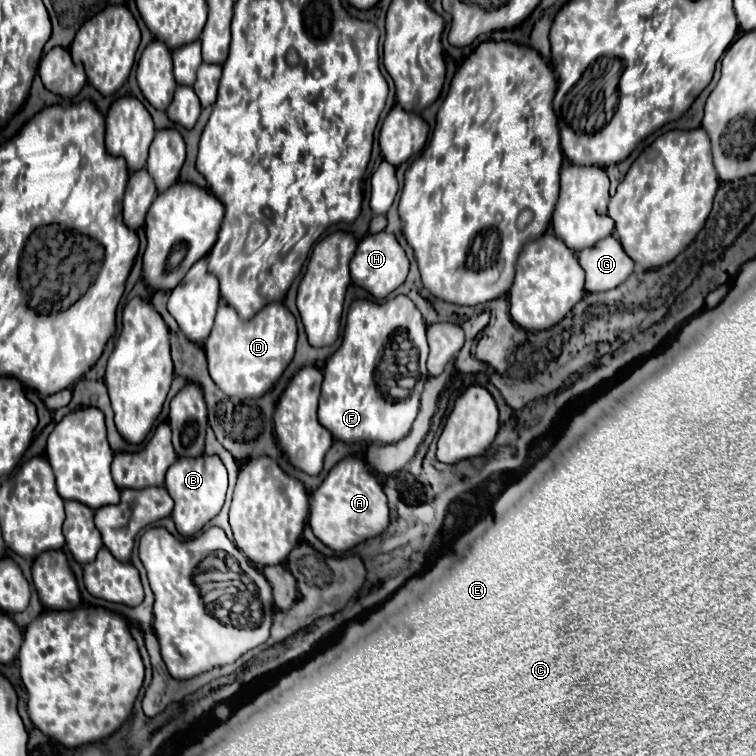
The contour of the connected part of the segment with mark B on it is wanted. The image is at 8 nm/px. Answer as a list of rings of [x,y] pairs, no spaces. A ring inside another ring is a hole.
[[[202,454],[198,458],[178,458],[166,472],[166,490],[174,500],[172,520],[176,522],[176,530],[190,538],[220,512],[228,490],[228,474],[218,456]]]

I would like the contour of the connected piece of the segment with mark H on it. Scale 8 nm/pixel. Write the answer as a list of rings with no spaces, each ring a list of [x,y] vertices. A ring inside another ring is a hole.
[[[378,232],[378,234],[366,234],[358,248],[354,258],[350,260],[350,274],[352,274],[352,282],[362,286],[364,290],[368,290],[374,298],[386,298],[390,292],[394,292],[408,274],[408,258],[402,250],[402,246],[398,244],[396,236],[390,232]]]

